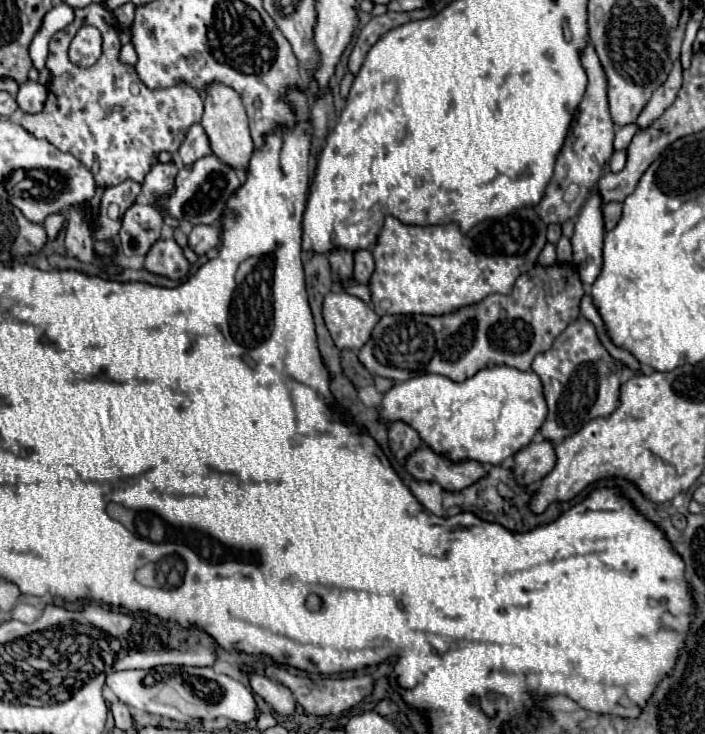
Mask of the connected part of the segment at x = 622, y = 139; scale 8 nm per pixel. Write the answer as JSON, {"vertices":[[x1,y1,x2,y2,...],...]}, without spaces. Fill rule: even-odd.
{"vertices":[[630,123,626,127,622,127,618,133,616,133,616,139,614,139,614,147,618,149,626,149,630,145,630,139,634,137,634,133,638,131,638,125,636,123]]}

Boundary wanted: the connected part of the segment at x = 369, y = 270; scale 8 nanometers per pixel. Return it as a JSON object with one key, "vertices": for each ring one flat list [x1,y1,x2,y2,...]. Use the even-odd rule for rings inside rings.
{"vertices":[[370,249,354,253,354,279,358,283,368,285,374,269,376,269,376,263,374,263,374,257,372,257]]}

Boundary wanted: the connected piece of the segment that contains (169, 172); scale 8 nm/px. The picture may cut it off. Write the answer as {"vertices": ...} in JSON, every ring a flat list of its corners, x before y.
{"vertices":[[158,163,158,167,152,167,150,175,146,175,142,183,142,195,146,197,148,205,164,213,164,207,160,203,162,197,168,197,174,191,174,181,178,175,178,165,176,163]]}

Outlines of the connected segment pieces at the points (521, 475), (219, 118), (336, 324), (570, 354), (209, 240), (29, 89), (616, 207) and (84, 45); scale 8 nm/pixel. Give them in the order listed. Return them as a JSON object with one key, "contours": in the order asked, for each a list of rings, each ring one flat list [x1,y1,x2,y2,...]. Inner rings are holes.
{"contours":[[[532,441,514,455,514,479,520,487,528,487,550,473,554,463,554,445,548,441]],[[210,83,204,93,204,115,202,115,202,127,210,139,212,153,218,155,224,163,230,163,234,169,246,167,250,161,250,155,254,151,254,143,248,131,248,117,246,109,242,105,242,97,224,83]],[[330,291,322,303,322,315,338,349,360,349,370,339,380,317,370,305,346,291]],[[584,321,570,323,548,351,536,355,532,371,540,377,544,399,548,403,548,417,540,427,542,437,556,443,574,435,592,419,612,415,618,407,620,391,620,369,616,365,620,363,600,345,596,329]],[[196,225,188,235,188,247,196,255,206,255,220,245,220,229,216,225]],[[28,79,28,81,24,81,20,85,16,101,18,101,22,111,26,111,26,113,38,113,44,107,46,95,48,95,48,91,46,91,46,87,42,83]],[[606,203,606,205,604,205,604,221,606,221,606,231,614,229,620,217,622,217,622,203]],[[82,27,70,45,70,61,80,67,90,67,98,61,102,37,96,27]]]}

